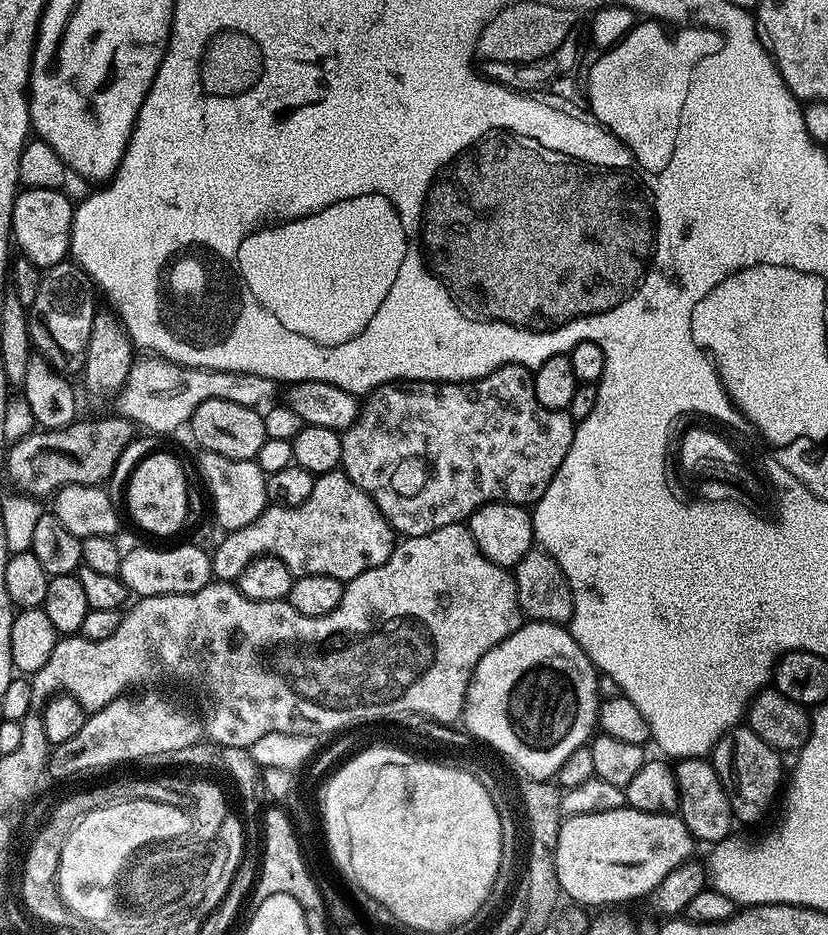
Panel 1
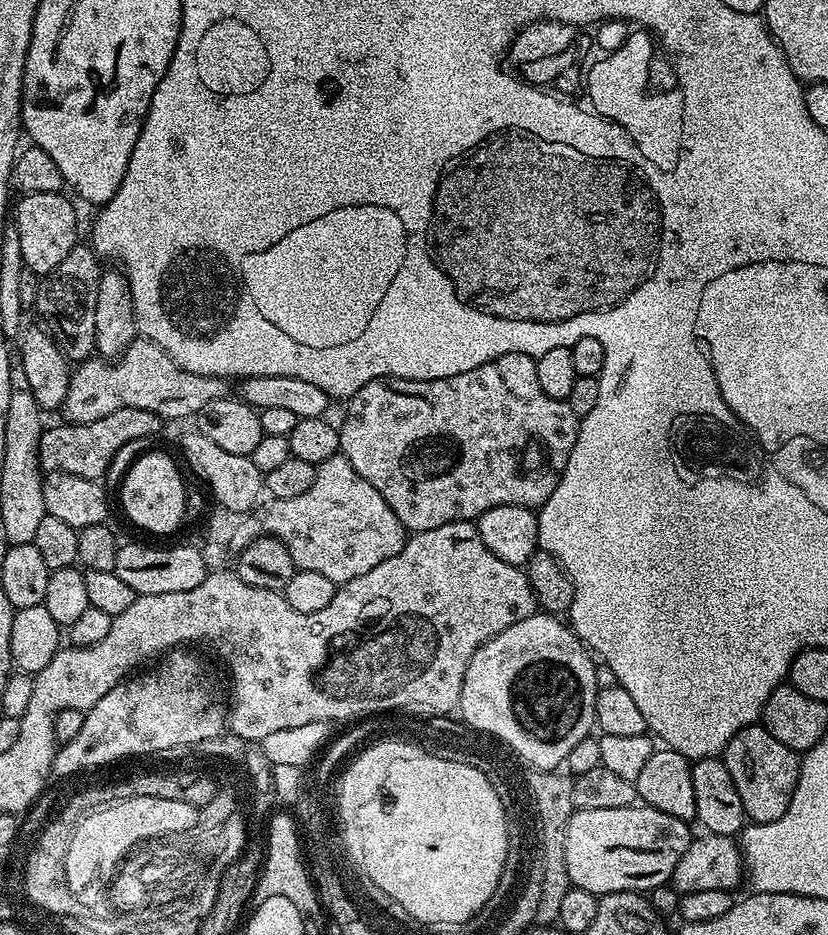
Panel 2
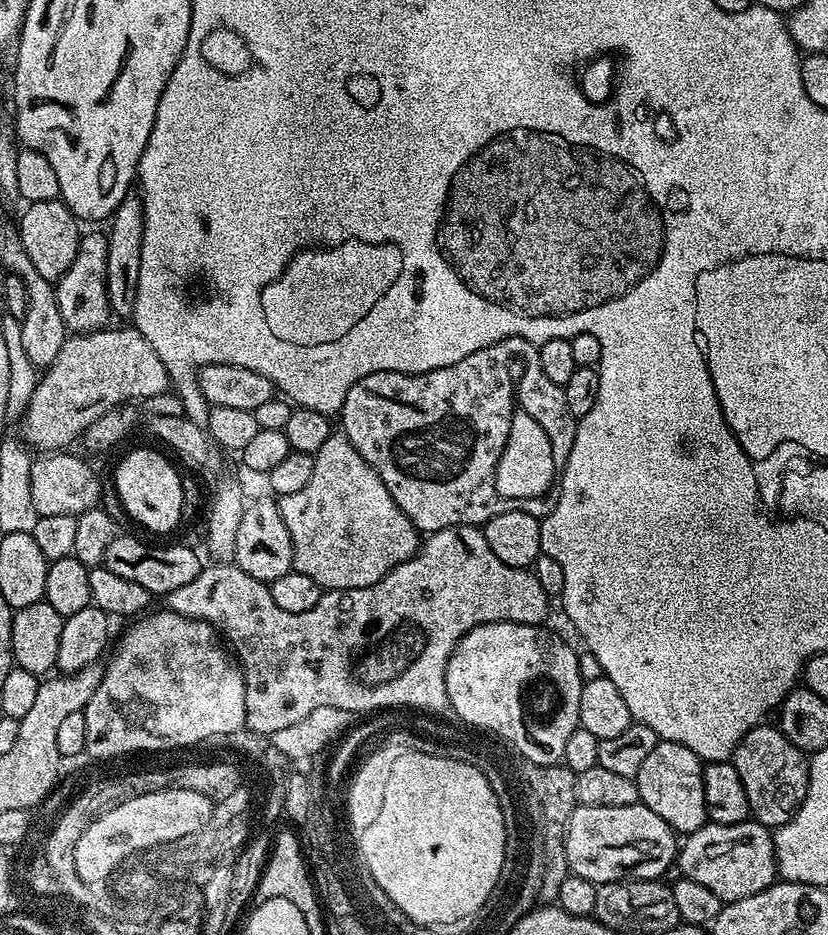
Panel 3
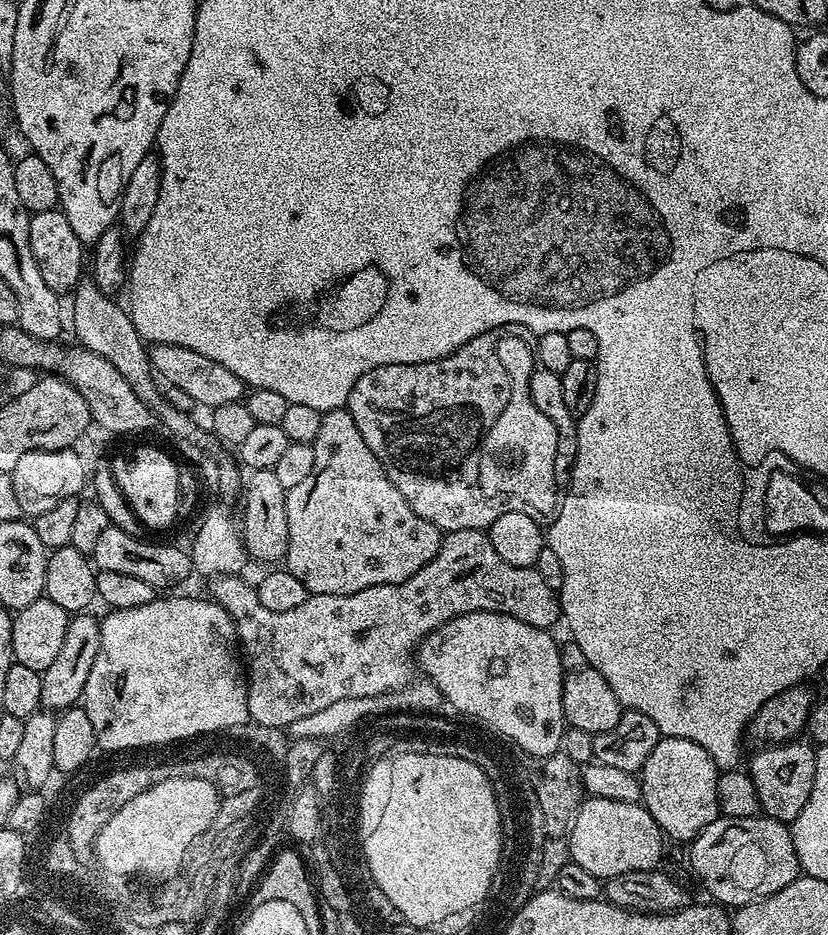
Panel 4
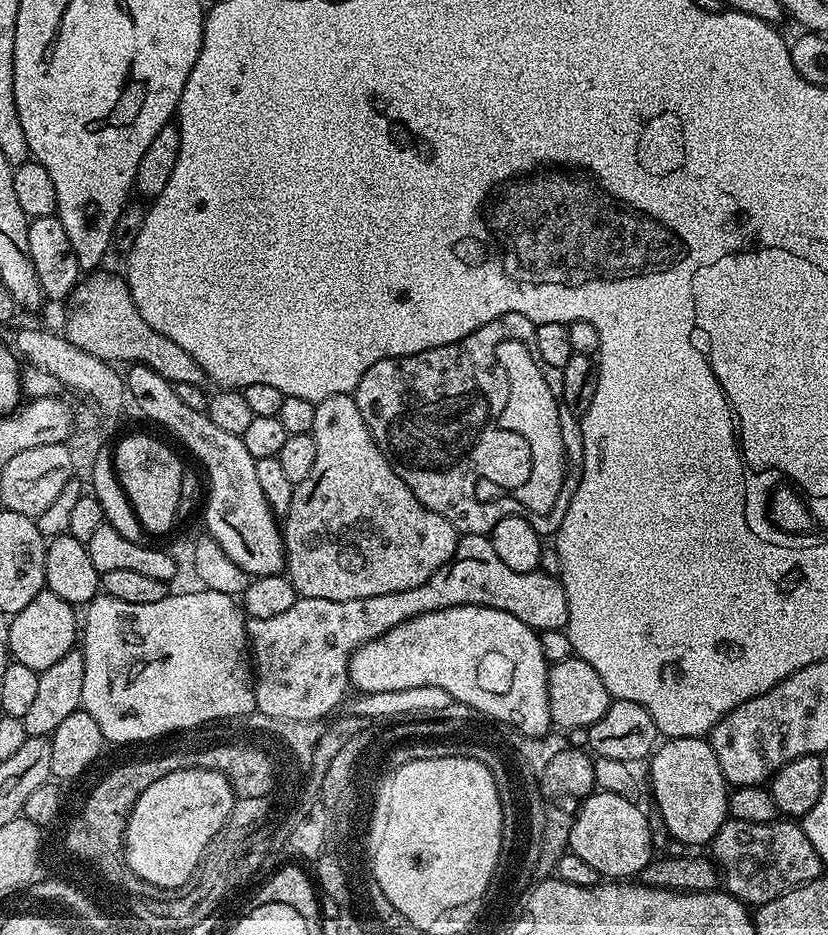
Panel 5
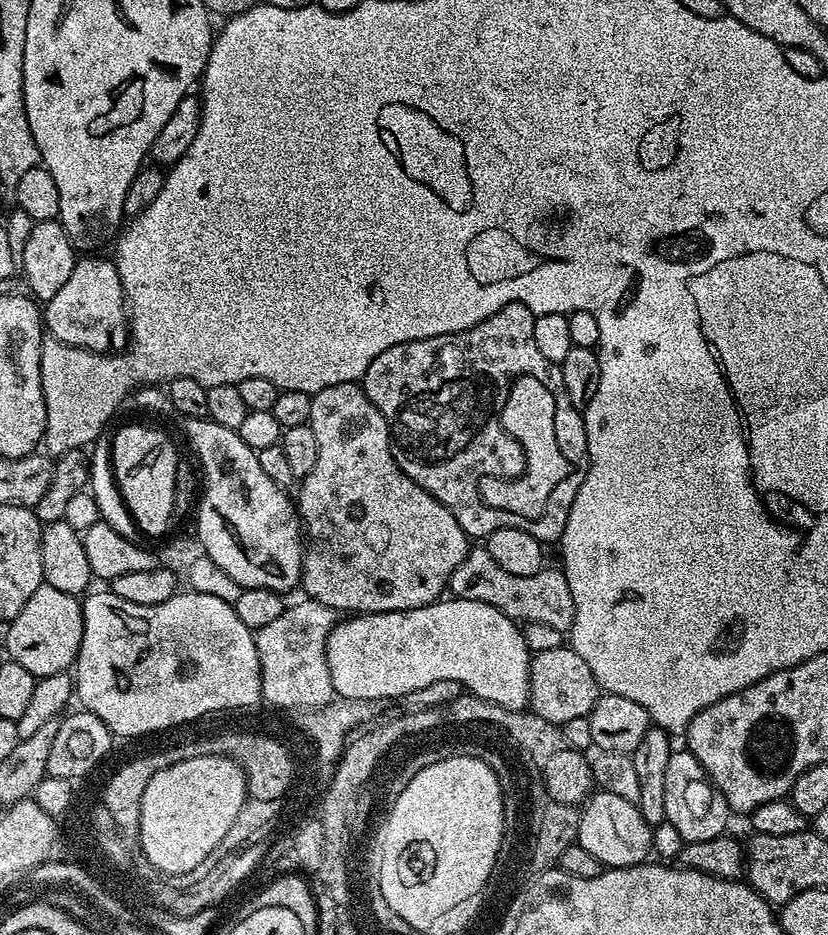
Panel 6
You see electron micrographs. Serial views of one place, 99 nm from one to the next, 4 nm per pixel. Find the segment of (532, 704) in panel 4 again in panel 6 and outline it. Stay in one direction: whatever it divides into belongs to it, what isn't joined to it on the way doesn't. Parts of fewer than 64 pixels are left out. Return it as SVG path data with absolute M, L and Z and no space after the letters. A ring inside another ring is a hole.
M441 598L434 604L427 604L414 610L402 610L401 612L369 612L367 614L352 614L341 619L328 636L326 646L326 658L330 666L330 678L332 679L332 691L339 699L364 699L379 702L392 702L396 696L411 697L412 692L422 690L431 683L450 679L461 684L464 690L471 695L482 698L491 704L497 704L508 708L512 712L519 712L529 707L528 687L530 686L530 666L532 665L533 653L529 651L527 642L524 641L524 633L521 625L512 620L502 610L490 606L486 602L470 602L469 600L457 600L455 598Z

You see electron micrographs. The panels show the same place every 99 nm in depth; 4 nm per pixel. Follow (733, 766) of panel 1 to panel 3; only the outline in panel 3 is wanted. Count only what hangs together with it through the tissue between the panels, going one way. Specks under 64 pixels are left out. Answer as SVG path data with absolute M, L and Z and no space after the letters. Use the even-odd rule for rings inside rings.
M761 722L750 729L747 734L736 743L736 749L732 752L730 761L734 770L738 770L738 778L742 778L742 786L746 790L746 802L750 802L751 819L757 820L762 826L770 830L781 828L802 806L808 789L808 765L809 757L786 734L780 732L779 727L768 725L768 722Z

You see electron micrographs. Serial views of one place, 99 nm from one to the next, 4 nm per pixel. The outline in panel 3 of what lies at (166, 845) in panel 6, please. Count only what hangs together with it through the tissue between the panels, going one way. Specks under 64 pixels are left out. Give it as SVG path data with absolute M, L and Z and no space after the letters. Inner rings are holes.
M160 788L138 798L116 804L103 812L98 819L90 822L91 830L80 835L80 840L70 848L70 860L76 864L76 875L85 878L108 872L109 866L125 850L137 848L154 840L168 840L172 845L184 842L196 832L203 832L209 827L214 801L198 790L181 788Z

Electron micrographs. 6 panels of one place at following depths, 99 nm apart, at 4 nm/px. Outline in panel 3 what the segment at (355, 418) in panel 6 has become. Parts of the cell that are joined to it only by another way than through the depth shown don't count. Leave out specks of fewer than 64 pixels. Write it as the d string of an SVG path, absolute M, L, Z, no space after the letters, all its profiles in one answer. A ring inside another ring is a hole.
M334 434L326 438L322 450L314 453L314 475L306 482L298 494L286 494L279 497L282 522L290 530L292 539L292 567L295 571L314 578L322 590L334 588L365 588L374 586L394 566L406 562L416 555L416 549L422 543L421 533L406 518L406 514L394 502L386 482L354 450L354 446L343 434Z

